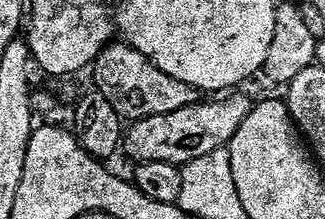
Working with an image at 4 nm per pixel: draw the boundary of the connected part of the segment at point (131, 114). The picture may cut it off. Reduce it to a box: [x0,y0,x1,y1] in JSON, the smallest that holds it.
[93,41,200,123]

